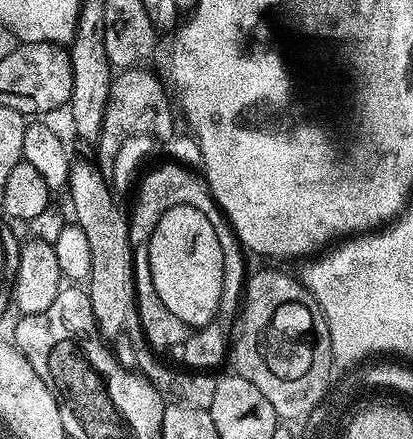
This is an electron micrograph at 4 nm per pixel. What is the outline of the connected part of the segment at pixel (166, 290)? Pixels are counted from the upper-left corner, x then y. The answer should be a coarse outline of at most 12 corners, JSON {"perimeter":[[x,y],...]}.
{"perimeter":[[173,206],[145,251],[157,298],[206,329],[221,253],[202,207]]}

